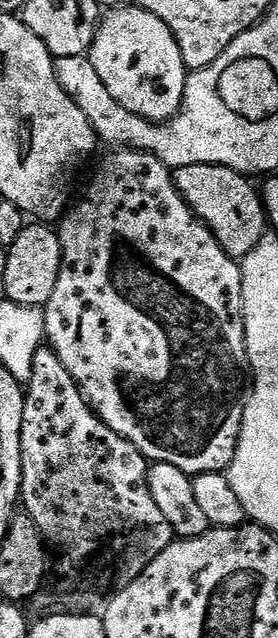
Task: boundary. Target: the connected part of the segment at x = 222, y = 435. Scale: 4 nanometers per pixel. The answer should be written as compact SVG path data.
M117 149L109 154L113 155L107 156L98 165L97 172L94 173L93 180L89 183L89 188L81 195L81 200L77 204L74 202L68 208L60 220L59 226L56 228L57 236L61 242L61 268L59 269L59 281L55 281L55 293L51 293L51 297L45 302L43 308L45 312L45 338L48 346L52 347L53 352L59 357L59 361L63 361L67 373L71 373L71 377L77 382L77 388L85 394L90 407L100 415L102 421L115 433L119 433L127 441L131 441L131 445L135 445L135 449L139 449L146 460L153 463L175 465L175 469L183 469L191 477L211 474L213 472L224 472L231 465L231 461L235 457L235 449L239 441L239 433L243 425L243 413L245 412L247 372L250 370L249 361L245 353L245 318L243 317L243 277L241 276L241 264L238 260L227 257L227 253L221 248L219 241L215 241L211 229L207 229L207 225L203 220L198 219L197 214L185 204L183 197L173 185L173 171L166 167L163 161L159 161L155 156L146 153L146 151Z

